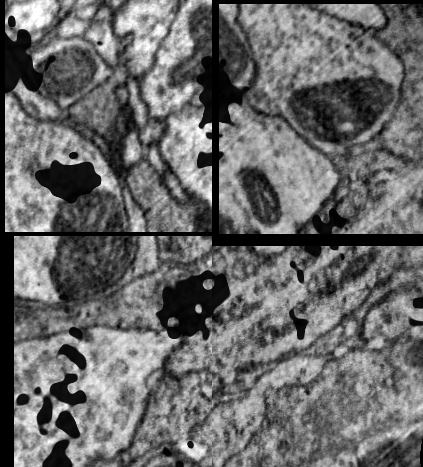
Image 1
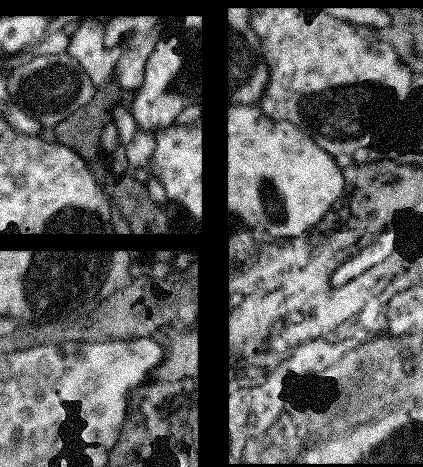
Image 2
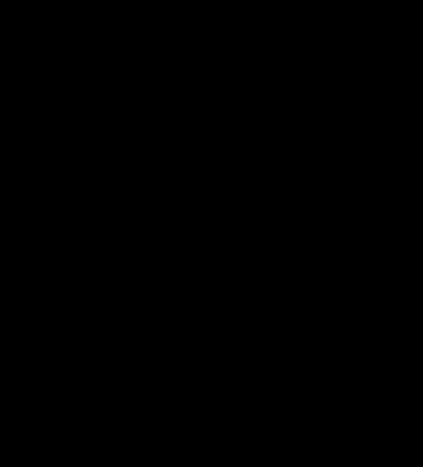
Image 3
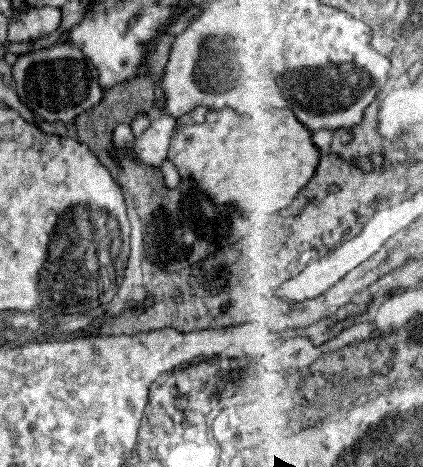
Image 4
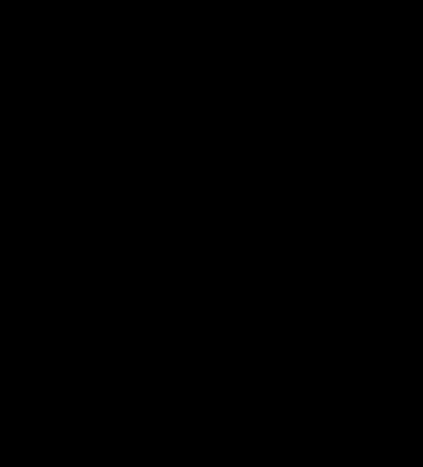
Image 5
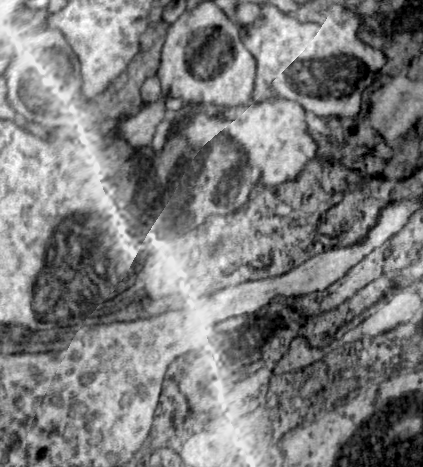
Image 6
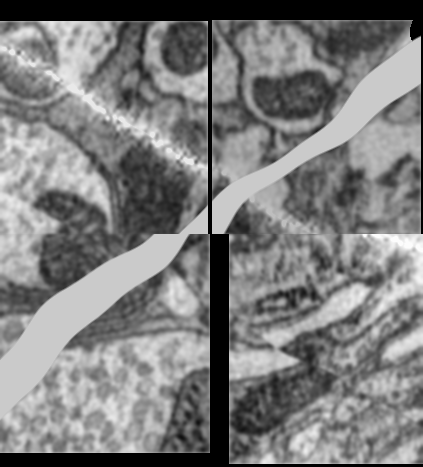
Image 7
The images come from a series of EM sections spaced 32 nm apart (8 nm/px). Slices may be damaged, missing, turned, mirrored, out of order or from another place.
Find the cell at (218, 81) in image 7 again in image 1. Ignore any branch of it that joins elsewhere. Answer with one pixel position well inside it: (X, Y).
(205, 47)

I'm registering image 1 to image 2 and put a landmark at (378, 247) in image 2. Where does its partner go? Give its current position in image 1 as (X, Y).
(360, 263)

